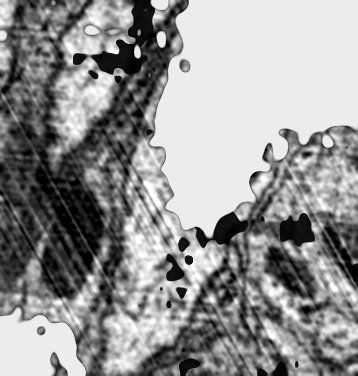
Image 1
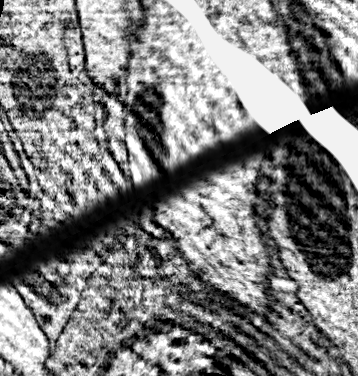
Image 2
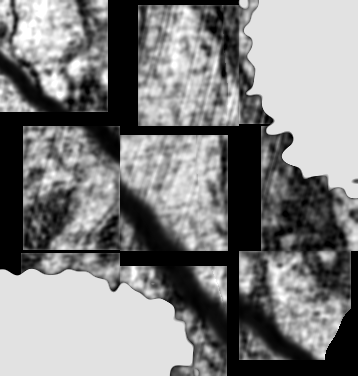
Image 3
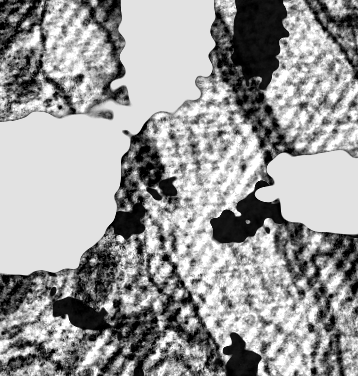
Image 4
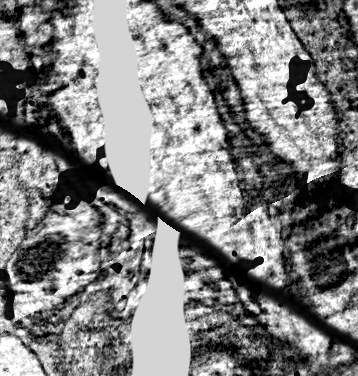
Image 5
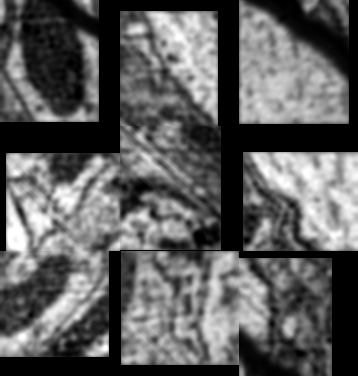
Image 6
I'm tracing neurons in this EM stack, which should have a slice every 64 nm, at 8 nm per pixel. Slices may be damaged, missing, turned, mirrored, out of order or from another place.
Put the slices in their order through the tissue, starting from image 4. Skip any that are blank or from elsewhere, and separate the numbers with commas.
4, 3, 5, 1, 2, 6

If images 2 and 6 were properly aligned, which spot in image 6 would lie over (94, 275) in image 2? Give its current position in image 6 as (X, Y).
(99, 178)

